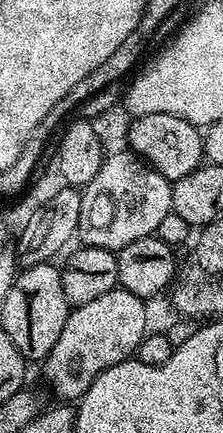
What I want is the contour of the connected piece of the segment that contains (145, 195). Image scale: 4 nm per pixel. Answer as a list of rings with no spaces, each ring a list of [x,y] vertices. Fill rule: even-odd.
[[[126,149],[123,152],[115,153],[114,155],[105,156],[105,163],[99,169],[99,173],[95,173],[95,177],[88,185],[83,188],[81,197],[81,212],[79,213],[79,225],[77,226],[77,235],[80,242],[86,247],[106,247],[107,250],[114,253],[121,250],[121,248],[131,245],[131,241],[139,241],[143,237],[152,235],[159,229],[159,221],[163,221],[163,217],[167,217],[167,213],[173,210],[173,183],[165,179],[158,173],[158,171],[149,166],[143,159],[137,158],[132,151]]]

